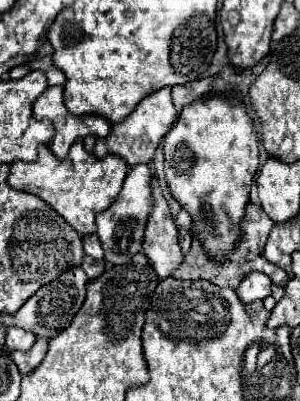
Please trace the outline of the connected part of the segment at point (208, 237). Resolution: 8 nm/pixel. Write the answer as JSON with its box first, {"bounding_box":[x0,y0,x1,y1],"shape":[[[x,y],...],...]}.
{"bounding_box":[162,95,258,265],"shape":[[[216,95],[204,97],[184,107],[172,131],[162,139],[162,147],[166,157],[164,173],[172,197],[180,203],[182,209],[190,213],[194,225],[192,233],[204,245],[210,261],[216,265],[226,263],[226,255],[234,251],[236,243],[240,241],[240,221],[244,219],[246,205],[250,203],[250,185],[258,171],[258,135],[254,131],[252,119],[246,115],[242,105],[232,105]]]}

